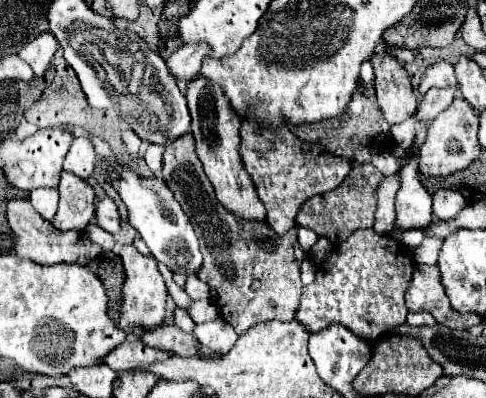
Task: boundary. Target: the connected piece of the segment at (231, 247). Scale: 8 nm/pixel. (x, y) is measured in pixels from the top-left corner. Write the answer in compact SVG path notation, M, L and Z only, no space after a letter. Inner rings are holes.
M190 132L166 146L164 180L176 194L176 200L198 234L204 256L198 278L210 286L210 300L220 310L220 318L228 322L238 336L260 322L290 322L302 292L300 264L304 258L310 258L310 254L302 252L298 246L298 228L294 226L288 234L274 234L266 222L242 222L242 218L234 218L234 214L216 200L214 188L202 170L200 158L196 156L194 136ZM256 278L262 282L258 292L252 290L252 280Z

